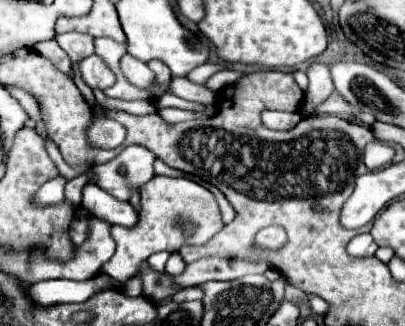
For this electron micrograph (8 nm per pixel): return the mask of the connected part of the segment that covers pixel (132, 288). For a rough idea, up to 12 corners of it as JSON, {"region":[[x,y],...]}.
{"region":[[140,276],[130,278],[122,292],[132,298],[142,296]]}

